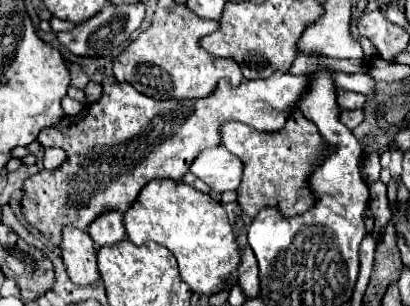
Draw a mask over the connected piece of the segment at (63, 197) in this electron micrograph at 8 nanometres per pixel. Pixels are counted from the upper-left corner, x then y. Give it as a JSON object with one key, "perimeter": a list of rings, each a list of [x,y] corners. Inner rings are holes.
{"perimeter":[[[274,72],[266,80],[244,80],[238,86],[232,86],[228,80],[220,80],[214,94],[202,100],[154,100],[136,92],[130,84],[118,82],[116,78],[106,78],[102,82],[104,94],[98,102],[86,104],[78,116],[64,116],[60,124],[44,128],[38,134],[38,142],[44,148],[62,148],[66,152],[66,162],[58,170],[42,170],[36,176],[28,178],[24,184],[22,212],[26,220],[40,230],[52,244],[60,244],[60,234],[64,226],[74,224],[80,230],[86,230],[88,224],[106,210],[126,212],[136,200],[142,186],[152,178],[172,178],[176,182],[188,172],[192,160],[204,150],[220,144],[220,126],[236,120],[248,124],[260,132],[280,130],[290,114],[298,96],[306,92],[306,76],[294,76],[290,72]]]}

